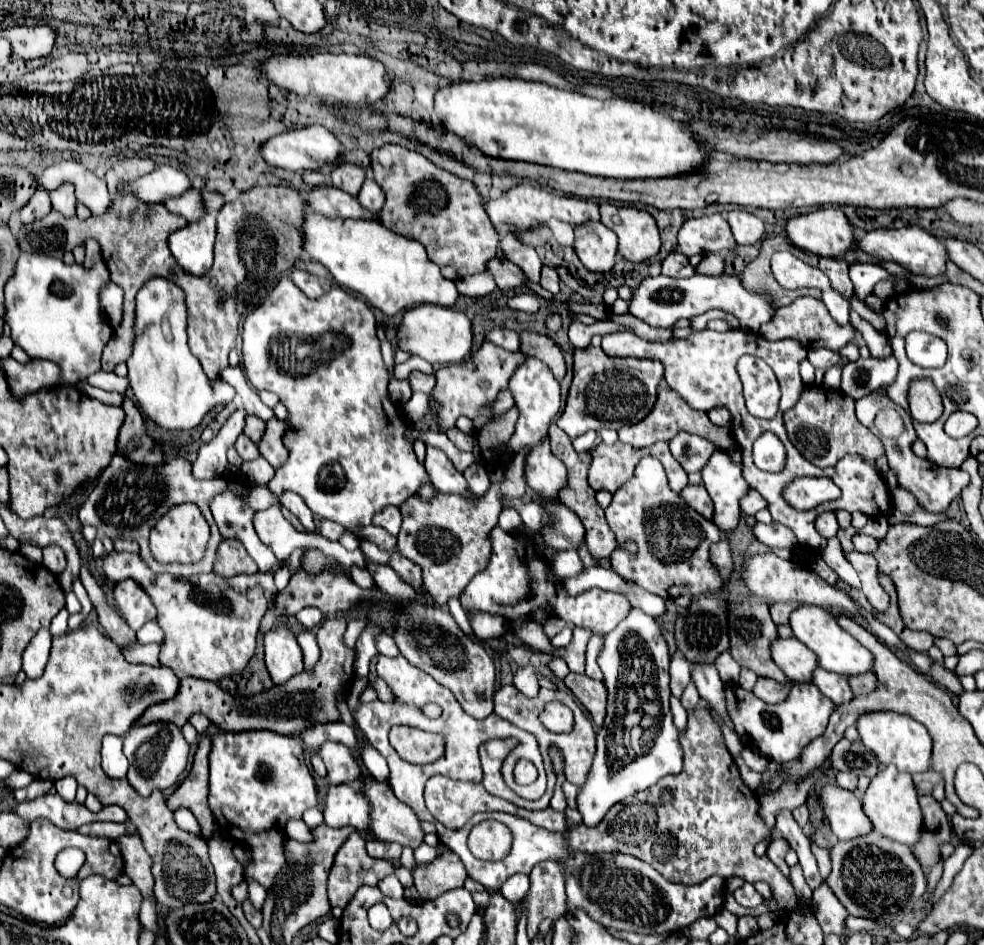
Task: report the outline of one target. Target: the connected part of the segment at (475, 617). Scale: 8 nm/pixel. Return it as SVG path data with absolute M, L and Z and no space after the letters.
M471 611L471 627L480 640L501 636L505 633L504 618L481 611Z

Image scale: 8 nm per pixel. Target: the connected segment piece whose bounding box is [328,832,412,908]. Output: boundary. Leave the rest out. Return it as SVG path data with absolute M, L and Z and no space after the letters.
M354 832L352 838L348 838L348 840L342 844L342 848L336 852L334 866L332 866L330 878L328 878L328 900L330 900L330 906L340 906L340 908L344 908L344 906L352 900L352 896L356 894L356 890L358 890L360 886L366 886L366 884L368 884L368 886L378 886L378 882L380 882L382 878L390 876L390 874L396 874L396 878L400 880L400 884L402 884L404 888L412 886L412 872L410 872L410 870L406 870L406 868L394 868L394 866L392 866L390 862L386 862L386 860L376 860L376 858L368 856L364 844L366 844L364 836L358 834L358 832Z

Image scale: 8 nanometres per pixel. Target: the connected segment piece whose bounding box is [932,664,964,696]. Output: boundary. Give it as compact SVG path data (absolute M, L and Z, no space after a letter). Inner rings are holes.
M934 664L934 668L932 668L932 680L934 680L936 684L944 686L946 690L950 690L950 692L954 692L954 694L958 694L958 696L964 692L964 688L962 688L962 684L960 684L958 676L956 676L954 672L946 670L942 664Z

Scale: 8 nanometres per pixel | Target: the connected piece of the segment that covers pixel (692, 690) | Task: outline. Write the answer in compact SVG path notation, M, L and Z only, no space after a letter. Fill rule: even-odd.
M690 682L690 684L686 686L686 690L684 690L684 694L682 694L680 702L682 702L682 706L684 706L686 710L696 708L696 704L700 702L700 694L698 694L698 690L696 690L696 684L694 684L694 682Z

